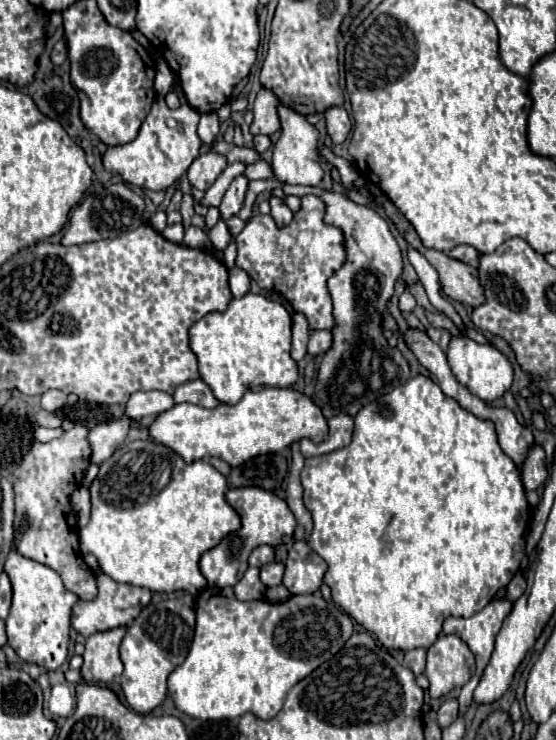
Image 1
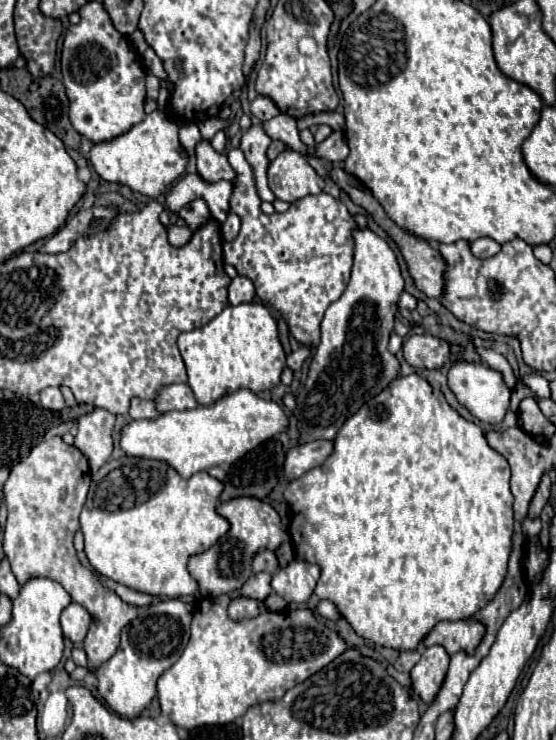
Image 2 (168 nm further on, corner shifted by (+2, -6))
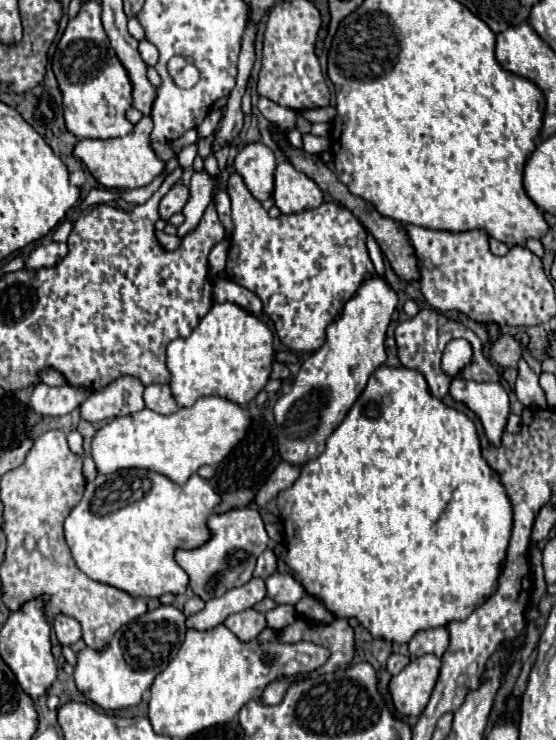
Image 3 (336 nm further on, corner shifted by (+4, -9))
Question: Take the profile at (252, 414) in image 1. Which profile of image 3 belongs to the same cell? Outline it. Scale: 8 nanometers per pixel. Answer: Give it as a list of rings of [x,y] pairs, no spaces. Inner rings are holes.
[[[202,396],[192,406],[180,408],[174,414],[164,416],[144,408],[110,420],[92,436],[90,456],[98,474],[140,468],[164,474],[176,484],[184,484],[200,466],[222,462],[236,442],[244,438],[246,428],[248,410],[220,396]]]

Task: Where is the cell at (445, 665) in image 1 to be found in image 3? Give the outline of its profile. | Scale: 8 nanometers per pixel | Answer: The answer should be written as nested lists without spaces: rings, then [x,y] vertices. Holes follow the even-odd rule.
[[[426,654],[412,658],[410,664],[388,682],[394,708],[402,716],[420,716],[440,674],[440,658]]]

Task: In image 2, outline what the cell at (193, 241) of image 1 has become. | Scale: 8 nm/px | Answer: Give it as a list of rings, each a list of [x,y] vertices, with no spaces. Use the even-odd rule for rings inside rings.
[[[168,225],[168,239],[170,239],[170,245],[174,245],[174,247],[186,245],[192,239],[192,235],[194,235],[194,231],[190,227]]]

